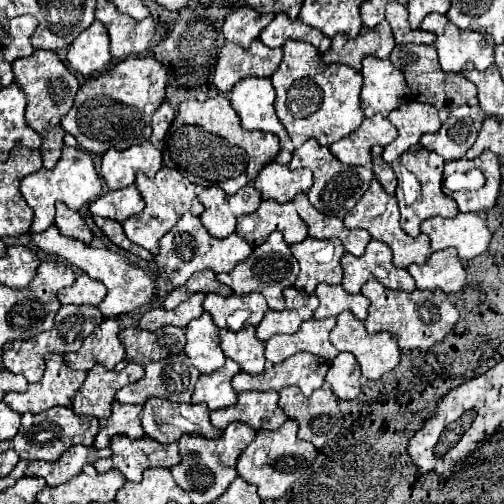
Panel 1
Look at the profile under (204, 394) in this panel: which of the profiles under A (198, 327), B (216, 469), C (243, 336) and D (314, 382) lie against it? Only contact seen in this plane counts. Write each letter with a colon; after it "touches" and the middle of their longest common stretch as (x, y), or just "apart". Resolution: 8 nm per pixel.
A: touches (215, 370)
B: apart
C: touches (234, 360)
D: touches (231, 383)

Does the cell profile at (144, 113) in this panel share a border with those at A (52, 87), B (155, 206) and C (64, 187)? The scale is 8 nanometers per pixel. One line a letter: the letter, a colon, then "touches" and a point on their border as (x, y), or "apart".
A: touches (68, 110)
B: apart
C: touches (86, 150)

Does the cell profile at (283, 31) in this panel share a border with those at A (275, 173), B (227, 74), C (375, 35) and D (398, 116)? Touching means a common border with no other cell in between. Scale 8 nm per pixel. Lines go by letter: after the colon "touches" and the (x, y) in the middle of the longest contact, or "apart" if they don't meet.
A: apart
B: touches (267, 45)
C: touches (329, 47)
D: apart

